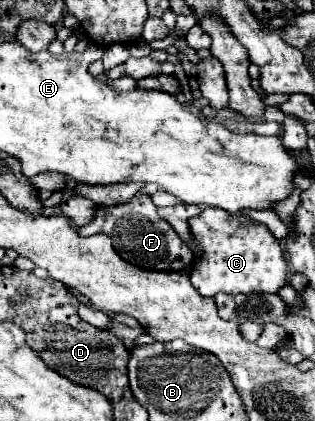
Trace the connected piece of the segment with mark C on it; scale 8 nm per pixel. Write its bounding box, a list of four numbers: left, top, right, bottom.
[190,207,288,297]

